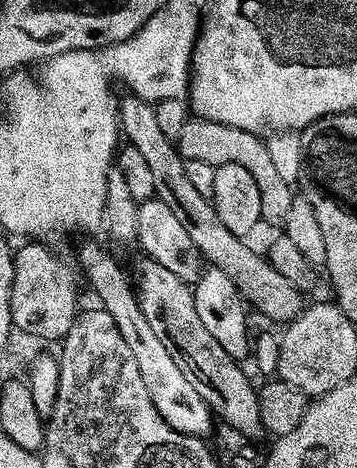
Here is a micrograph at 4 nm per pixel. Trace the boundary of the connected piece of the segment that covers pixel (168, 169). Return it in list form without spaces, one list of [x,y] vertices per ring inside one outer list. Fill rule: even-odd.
[[[126,96],[125,99],[123,97],[120,102],[120,130],[125,141],[134,146],[136,152],[140,152],[140,156],[144,156],[144,161],[148,163],[148,169],[152,172],[152,177],[156,179],[157,201],[168,204],[168,208],[172,208],[172,212],[176,212],[176,220],[180,220],[180,224],[184,224],[184,232],[188,232],[188,236],[192,236],[192,244],[196,244],[203,259],[213,269],[224,272],[224,276],[228,276],[228,280],[232,280],[232,284],[236,284],[236,288],[242,293],[242,297],[246,299],[247,303],[255,311],[258,309],[264,317],[271,318],[274,322],[283,322],[283,324],[298,321],[304,313],[304,305],[302,306],[304,295],[296,288],[292,288],[292,284],[288,284],[288,280],[284,280],[284,276],[280,276],[280,272],[276,272],[276,268],[272,268],[263,255],[261,258],[252,247],[246,246],[250,244],[241,238],[232,236],[232,232],[228,232],[228,228],[224,228],[213,201],[202,198],[200,192],[196,192],[194,185],[188,181],[187,163],[178,153],[177,145],[171,138],[164,136],[164,131],[160,129],[157,109],[150,102],[144,102],[139,98]]]

